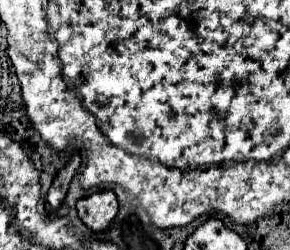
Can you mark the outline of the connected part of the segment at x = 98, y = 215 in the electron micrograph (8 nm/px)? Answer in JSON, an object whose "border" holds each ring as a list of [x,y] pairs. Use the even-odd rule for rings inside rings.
{"border":[[[111,190],[95,192],[91,196],[77,200],[79,218],[83,220],[83,224],[87,224],[95,232],[105,230],[113,222],[115,214],[117,214],[117,206],[119,206],[117,196]]]}

